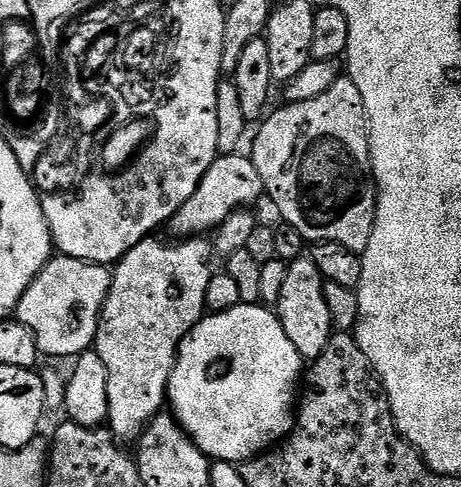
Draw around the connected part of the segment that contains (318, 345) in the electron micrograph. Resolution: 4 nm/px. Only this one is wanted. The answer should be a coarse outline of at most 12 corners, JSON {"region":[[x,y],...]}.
{"region":[[312,257],[288,263],[275,313],[305,360],[335,333]]}

